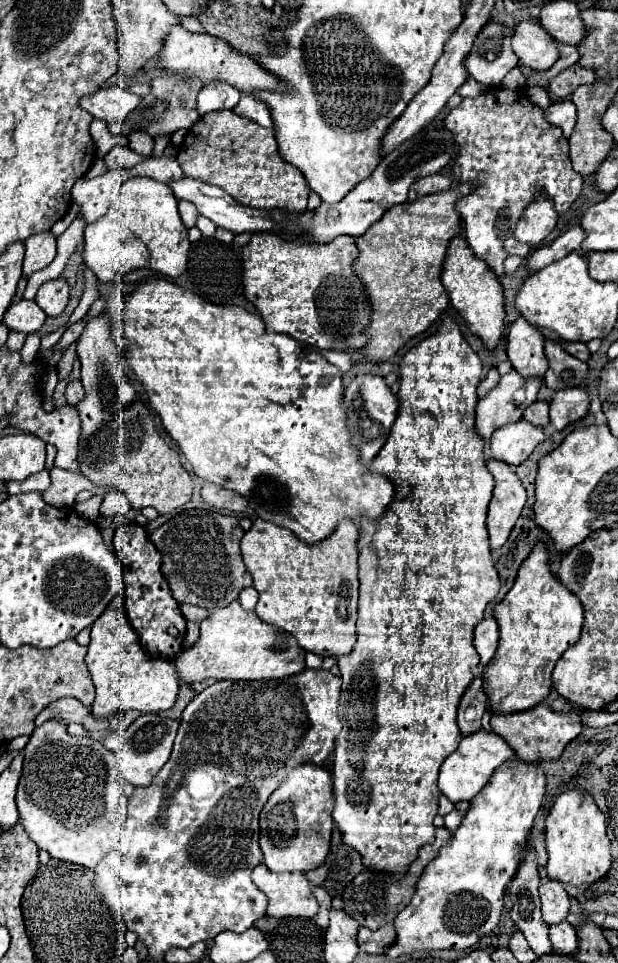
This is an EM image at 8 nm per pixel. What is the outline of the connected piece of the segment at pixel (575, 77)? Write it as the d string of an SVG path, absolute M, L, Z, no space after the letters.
M570 67L564 73L560 73L560 77L552 79L552 85L548 85L548 91L556 99L570 99L574 89L584 85L584 83L592 83L592 69Z

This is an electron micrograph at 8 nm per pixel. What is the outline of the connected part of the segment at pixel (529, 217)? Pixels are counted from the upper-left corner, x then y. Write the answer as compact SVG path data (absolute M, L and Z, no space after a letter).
M540 197L540 201L534 201L520 217L514 237L520 243L528 243L530 247L538 247L554 229L556 225L556 211L552 209L550 201L544 201L544 197Z

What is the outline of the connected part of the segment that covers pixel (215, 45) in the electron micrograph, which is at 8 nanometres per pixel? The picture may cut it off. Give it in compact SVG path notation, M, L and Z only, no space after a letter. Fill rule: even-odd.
M172 25L170 33L164 37L158 59L156 59L156 69L182 79L184 83L192 83L194 79L198 79L204 87L210 85L212 81L222 81L246 95L250 93L256 95L258 91L272 91L272 93L286 91L286 85L280 77L274 77L274 73L266 71L250 55L246 57L244 53L234 49L228 41L208 35L208 33L190 33L182 25Z

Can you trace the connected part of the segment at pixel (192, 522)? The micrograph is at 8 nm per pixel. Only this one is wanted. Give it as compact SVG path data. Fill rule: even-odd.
M186 509L156 529L150 541L162 555L162 575L168 579L174 599L208 611L238 599L240 589L252 585L240 555L242 535L244 529L238 525L238 517L206 509Z

